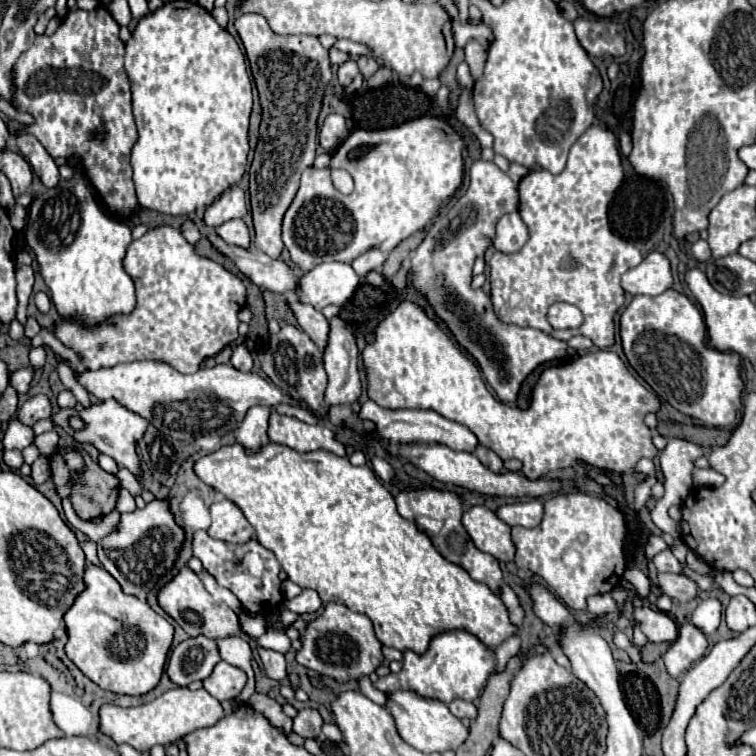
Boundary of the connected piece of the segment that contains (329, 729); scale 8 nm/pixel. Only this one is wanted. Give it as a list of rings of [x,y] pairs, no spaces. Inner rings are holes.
[[[324,724],[324,728],[322,728],[322,732],[324,732],[324,736],[330,740],[330,742],[336,742],[336,744],[344,744],[344,740],[342,740],[342,732],[340,732],[340,728],[336,726],[336,724]]]

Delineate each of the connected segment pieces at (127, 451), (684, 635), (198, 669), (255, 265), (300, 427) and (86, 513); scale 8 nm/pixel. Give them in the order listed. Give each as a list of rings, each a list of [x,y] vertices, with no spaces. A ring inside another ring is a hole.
[[[108,400],[102,404],[92,404],[90,410],[84,410],[84,414],[78,414],[76,410],[60,410],[54,418],[64,418],[64,430],[80,444],[92,444],[98,452],[110,456],[116,460],[118,468],[128,468],[138,482],[142,483],[142,468],[140,468],[140,458],[136,454],[136,444],[146,432],[146,420],[140,418],[138,414],[122,408],[116,400]],[[78,416],[84,422],[82,430],[74,430],[70,426],[70,418]]]
[[[684,624],[678,632],[676,642],[664,654],[664,664],[668,674],[672,678],[680,678],[694,662],[698,662],[704,656],[706,646],[708,642],[704,634],[692,624]]]
[[[196,636],[180,642],[168,660],[168,676],[178,686],[188,686],[194,680],[204,680],[220,662],[218,646],[206,636]]]
[[[212,236],[212,246],[218,248],[224,256],[228,256],[238,270],[250,278],[258,288],[268,288],[278,294],[292,294],[296,290],[298,278],[292,274],[292,270],[282,262],[266,256],[264,252],[250,252],[238,246],[228,246],[222,238]]]
[[[274,408],[270,412],[268,424],[268,438],[270,442],[284,444],[298,452],[314,452],[314,450],[328,450],[336,456],[346,456],[344,444],[334,440],[334,432],[322,424],[310,426],[300,422],[298,418],[278,414]]]
[[[92,458],[84,462],[85,469],[72,487],[71,502],[82,520],[92,520],[114,510],[120,482],[116,476],[104,472]]]

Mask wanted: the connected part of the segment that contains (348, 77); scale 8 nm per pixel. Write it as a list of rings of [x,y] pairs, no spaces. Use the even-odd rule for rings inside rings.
[[[346,60],[346,62],[338,68],[338,82],[340,82],[342,86],[348,86],[356,74],[358,74],[356,60]]]

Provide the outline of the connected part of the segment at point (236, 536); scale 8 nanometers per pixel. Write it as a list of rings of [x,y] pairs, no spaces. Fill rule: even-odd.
[[[230,500],[214,502],[210,506],[210,516],[212,516],[212,524],[208,528],[208,534],[212,538],[230,544],[246,544],[248,540],[254,538],[252,524],[244,518],[242,510],[234,502]]]

